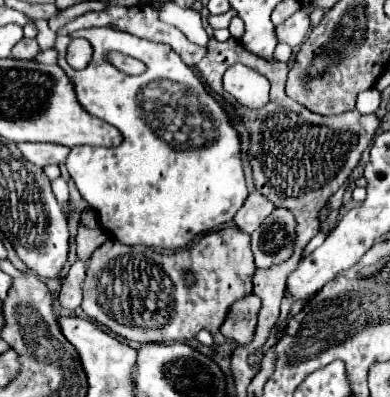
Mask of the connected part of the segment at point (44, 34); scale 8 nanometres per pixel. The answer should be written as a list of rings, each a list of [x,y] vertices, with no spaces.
[[[42,19],[35,20],[34,23],[39,29],[39,35],[42,37],[42,42],[38,42],[40,49],[44,51],[53,48],[57,35],[48,27],[48,22]]]

